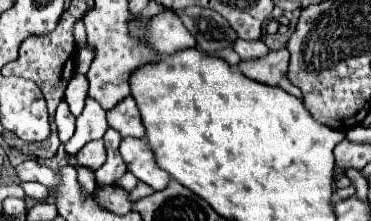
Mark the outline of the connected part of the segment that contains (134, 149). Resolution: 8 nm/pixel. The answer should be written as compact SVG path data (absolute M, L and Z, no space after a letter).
M126 136L120 142L120 156L126 162L128 170L142 182L150 184L154 190L164 190L166 184L170 182L170 176L154 164L154 154L150 152L148 144L144 140Z

